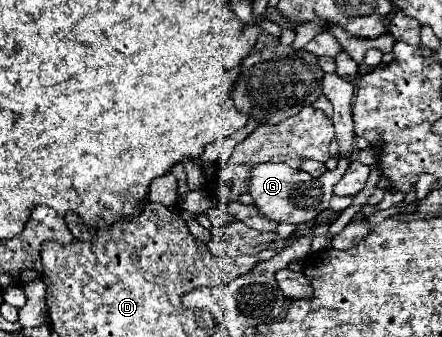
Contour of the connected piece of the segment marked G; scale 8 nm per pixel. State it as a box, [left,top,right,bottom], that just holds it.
[249,158,351,224]

